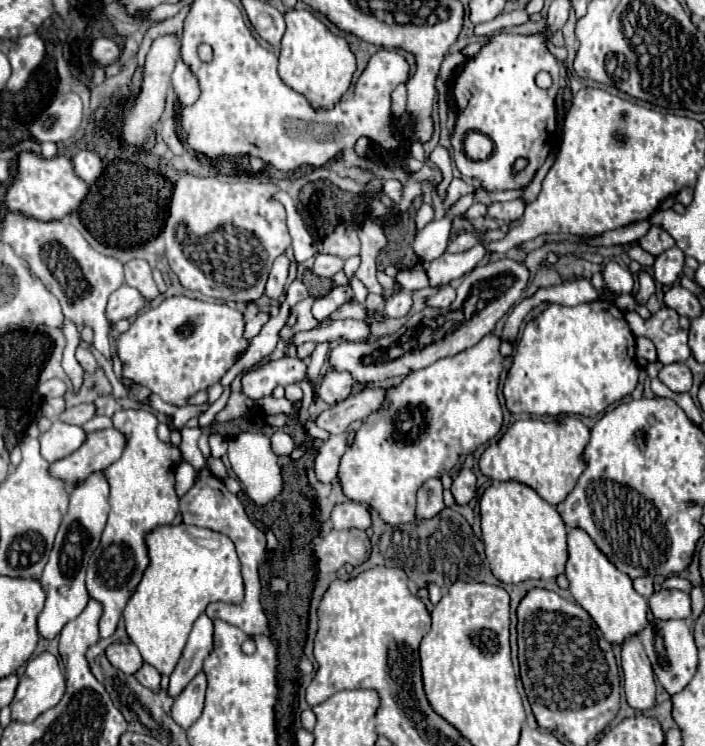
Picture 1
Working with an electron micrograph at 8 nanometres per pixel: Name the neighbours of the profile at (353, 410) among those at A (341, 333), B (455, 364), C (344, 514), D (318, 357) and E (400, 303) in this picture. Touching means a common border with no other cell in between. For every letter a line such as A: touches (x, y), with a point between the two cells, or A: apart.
A: apart
B: touches (381, 407)
C: apart
D: apart
E: apart

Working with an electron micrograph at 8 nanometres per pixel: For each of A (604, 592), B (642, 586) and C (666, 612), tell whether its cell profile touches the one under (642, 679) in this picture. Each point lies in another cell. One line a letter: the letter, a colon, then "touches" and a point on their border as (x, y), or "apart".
A: touches (627, 639)
B: apart
C: apart

